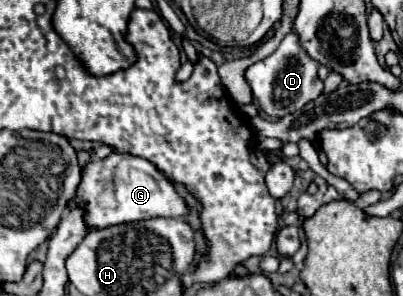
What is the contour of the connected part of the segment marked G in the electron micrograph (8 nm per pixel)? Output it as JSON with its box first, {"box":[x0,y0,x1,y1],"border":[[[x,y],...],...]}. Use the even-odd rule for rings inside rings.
{"box":[68,153,188,231],"border":[[[110,153],[106,159],[90,161],[82,171],[82,181],[68,207],[84,207],[84,223],[88,231],[110,225],[132,223],[152,217],[182,217],[188,213],[174,185],[146,159],[134,155]]]}

